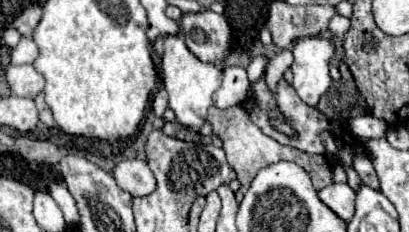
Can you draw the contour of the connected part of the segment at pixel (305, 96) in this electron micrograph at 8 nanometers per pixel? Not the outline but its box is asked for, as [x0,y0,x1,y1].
[292,37,334,107]

